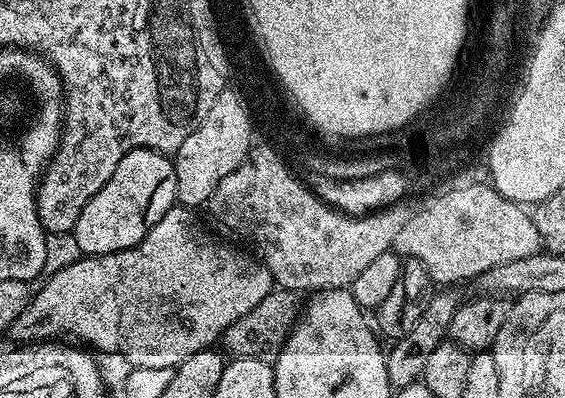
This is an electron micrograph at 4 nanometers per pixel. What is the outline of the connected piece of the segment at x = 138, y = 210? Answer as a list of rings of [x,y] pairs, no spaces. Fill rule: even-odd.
[[[152,149],[130,151],[114,167],[114,175],[106,179],[106,187],[82,207],[78,223],[71,236],[76,237],[79,252],[97,257],[103,253],[113,253],[134,247],[170,211],[176,200],[176,167],[171,156],[156,153]]]

